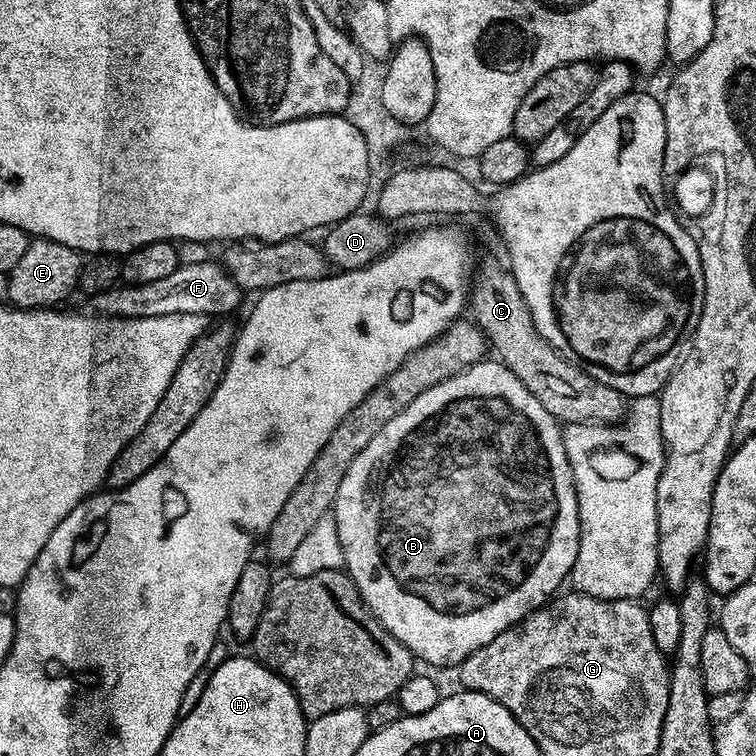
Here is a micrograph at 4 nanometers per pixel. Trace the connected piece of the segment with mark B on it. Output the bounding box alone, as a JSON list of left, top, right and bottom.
[330,358,580,668]

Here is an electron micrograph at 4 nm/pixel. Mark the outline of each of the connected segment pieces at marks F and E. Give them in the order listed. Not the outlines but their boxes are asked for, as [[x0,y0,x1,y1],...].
[[91,259,242,318],[7,239,82,310]]

